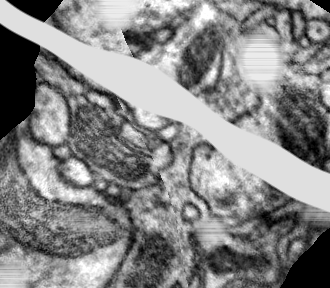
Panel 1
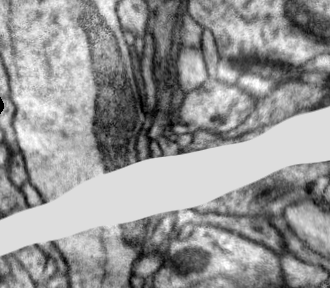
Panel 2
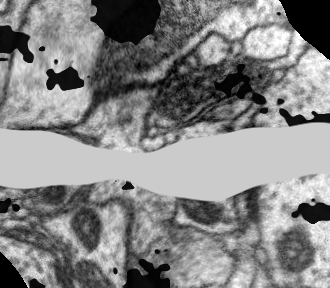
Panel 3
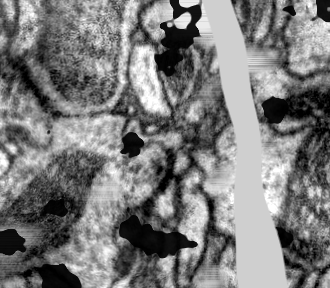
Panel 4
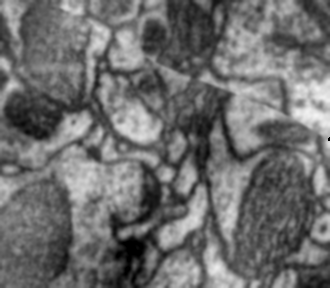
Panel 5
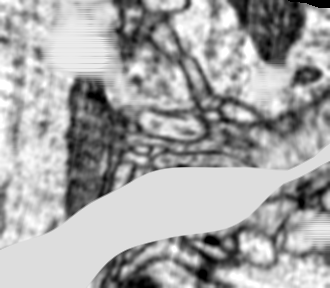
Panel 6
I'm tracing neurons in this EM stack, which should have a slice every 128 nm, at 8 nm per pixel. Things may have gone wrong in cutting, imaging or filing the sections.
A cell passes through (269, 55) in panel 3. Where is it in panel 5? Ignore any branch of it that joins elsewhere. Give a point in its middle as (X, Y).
(126, 55)

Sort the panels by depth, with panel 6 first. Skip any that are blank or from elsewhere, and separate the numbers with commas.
6, 2, 3, 1, 4, 5

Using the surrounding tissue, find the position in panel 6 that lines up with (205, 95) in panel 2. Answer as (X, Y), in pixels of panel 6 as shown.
(184, 114)

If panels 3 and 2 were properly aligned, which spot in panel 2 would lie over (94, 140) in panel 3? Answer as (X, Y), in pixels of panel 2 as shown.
(165, 224)

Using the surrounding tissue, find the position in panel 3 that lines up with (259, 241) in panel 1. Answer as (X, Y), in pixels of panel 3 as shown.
(54, 239)

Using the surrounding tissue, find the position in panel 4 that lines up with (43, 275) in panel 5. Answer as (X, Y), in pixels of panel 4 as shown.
(52, 256)

